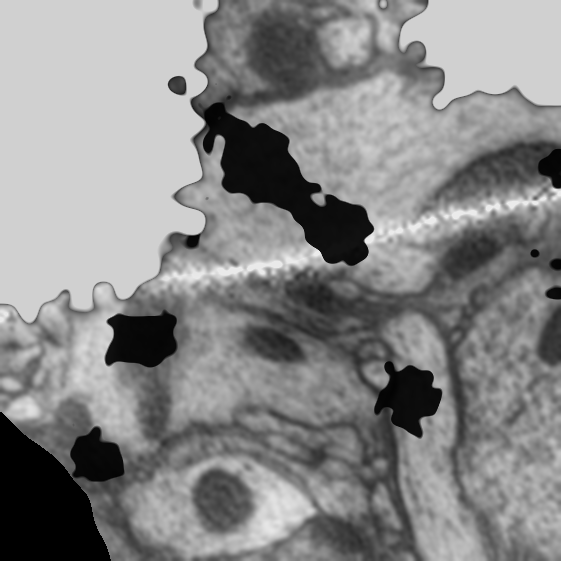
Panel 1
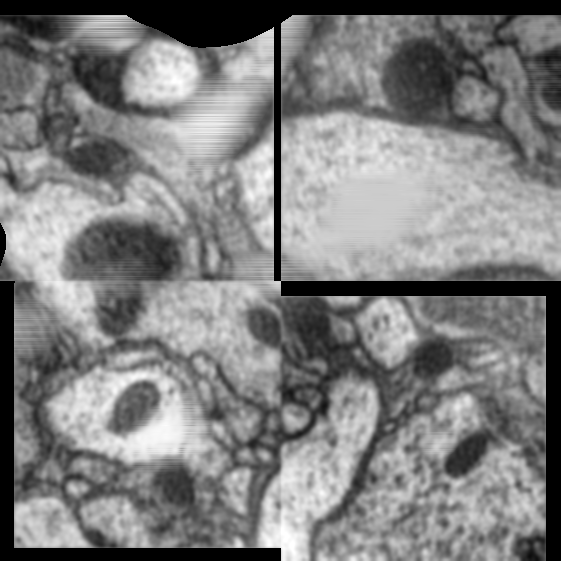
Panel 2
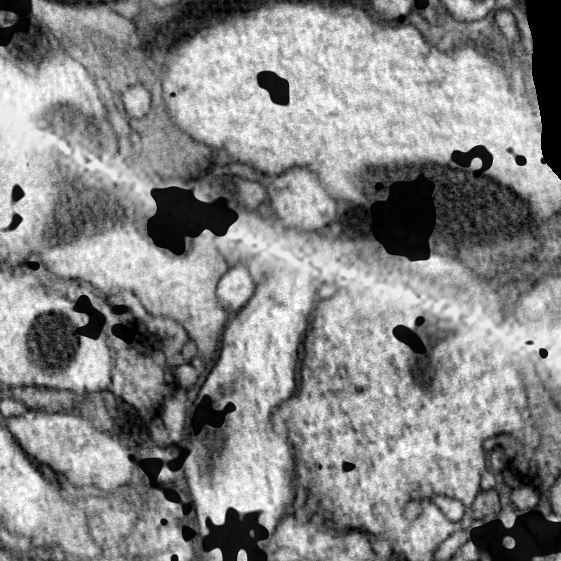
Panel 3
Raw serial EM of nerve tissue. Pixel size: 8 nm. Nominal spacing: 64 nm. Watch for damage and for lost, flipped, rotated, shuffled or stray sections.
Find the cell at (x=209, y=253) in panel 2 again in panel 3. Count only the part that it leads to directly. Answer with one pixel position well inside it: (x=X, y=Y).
(x=119, y=124)

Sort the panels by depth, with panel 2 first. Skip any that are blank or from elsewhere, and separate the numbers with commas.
2, 1, 3

